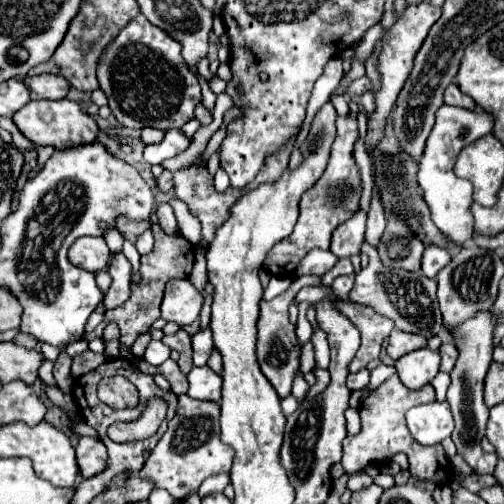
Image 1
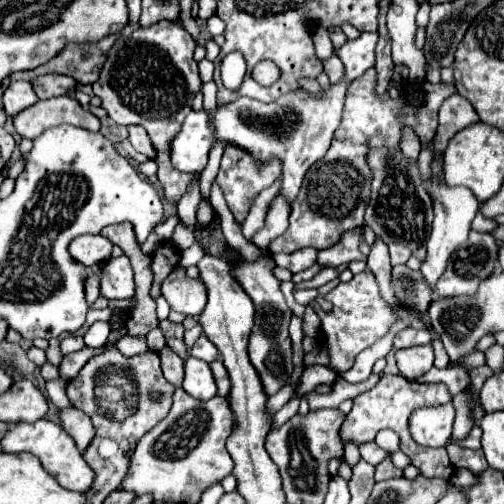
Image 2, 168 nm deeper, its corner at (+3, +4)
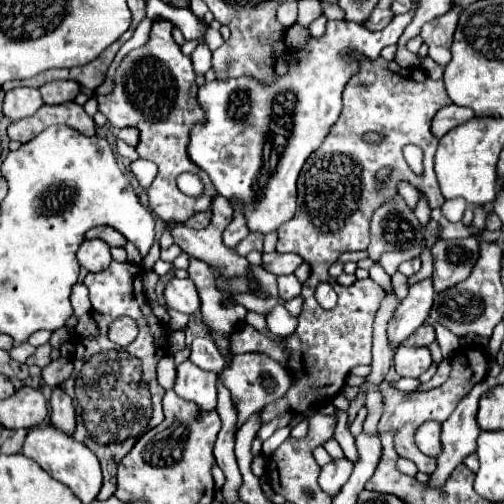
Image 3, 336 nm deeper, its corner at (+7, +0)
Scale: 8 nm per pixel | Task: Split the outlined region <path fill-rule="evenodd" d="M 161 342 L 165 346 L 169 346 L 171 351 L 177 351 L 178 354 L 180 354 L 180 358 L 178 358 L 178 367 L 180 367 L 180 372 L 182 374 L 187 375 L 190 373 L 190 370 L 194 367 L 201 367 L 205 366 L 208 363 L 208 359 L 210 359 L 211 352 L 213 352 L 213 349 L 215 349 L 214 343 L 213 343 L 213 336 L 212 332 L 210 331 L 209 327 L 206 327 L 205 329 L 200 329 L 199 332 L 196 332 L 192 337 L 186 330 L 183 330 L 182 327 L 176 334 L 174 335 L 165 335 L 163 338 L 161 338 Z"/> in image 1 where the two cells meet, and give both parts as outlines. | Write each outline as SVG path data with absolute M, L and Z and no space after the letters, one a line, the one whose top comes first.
M182 327L174 335L165 335L161 338L161 342L165 346L169 346L171 351L177 351L180 354L178 358L178 367L180 367L180 372L187 375L190 370L195 367L193 364L193 349L191 346L191 336L183 330Z
M209 327L200 329L191 337L193 349L193 364L195 367L205 366L210 359L211 352L215 349L212 332Z

